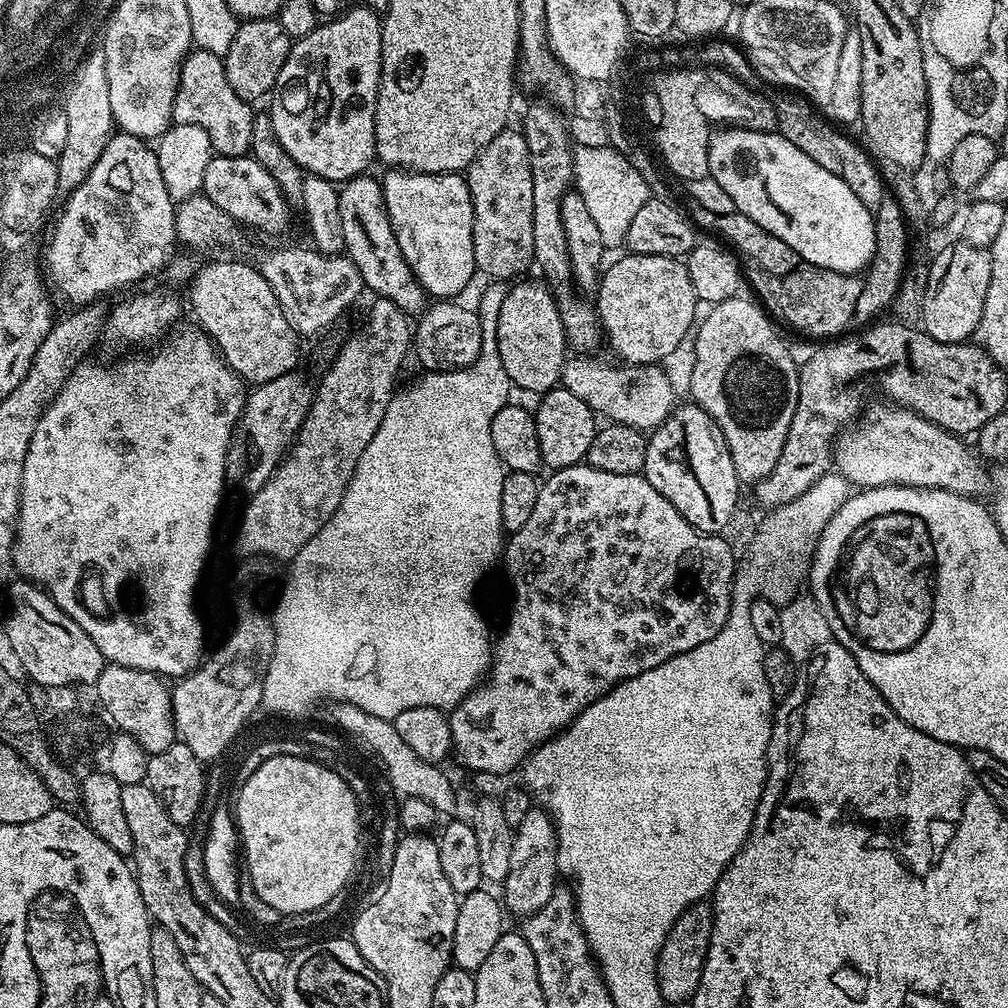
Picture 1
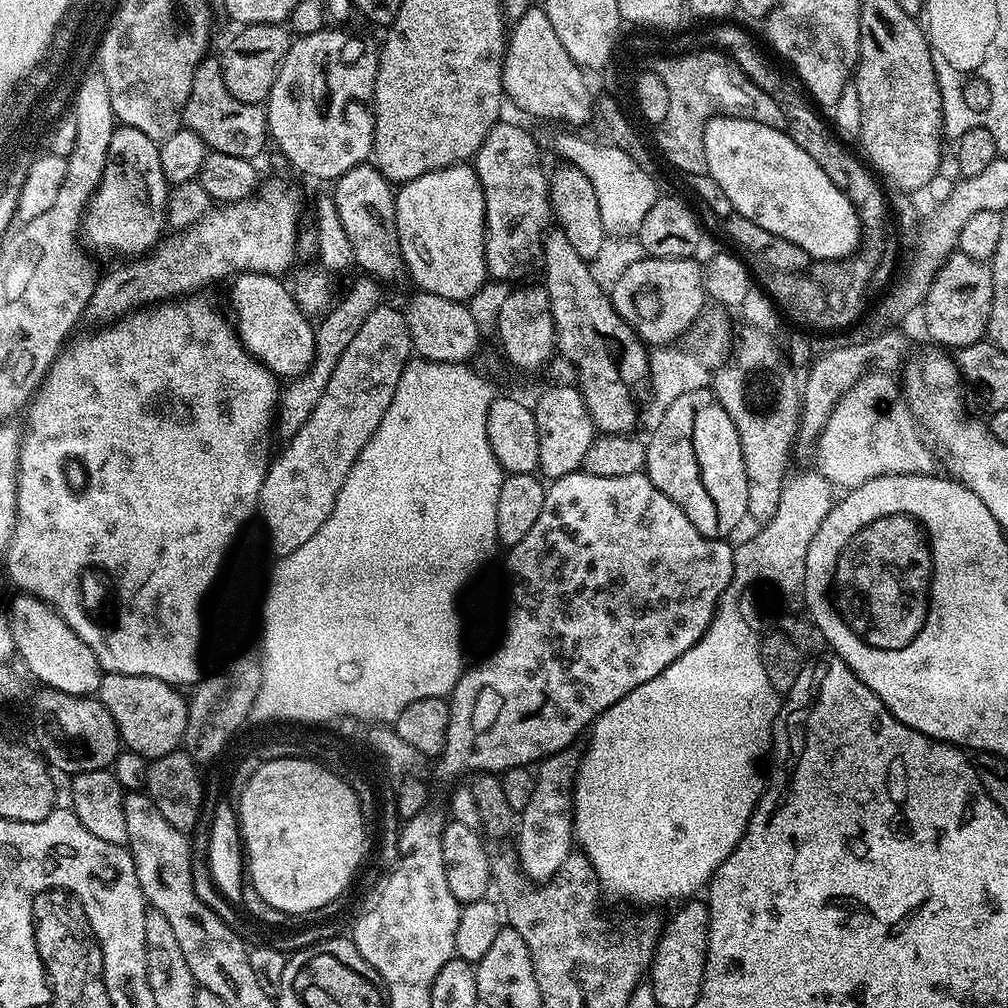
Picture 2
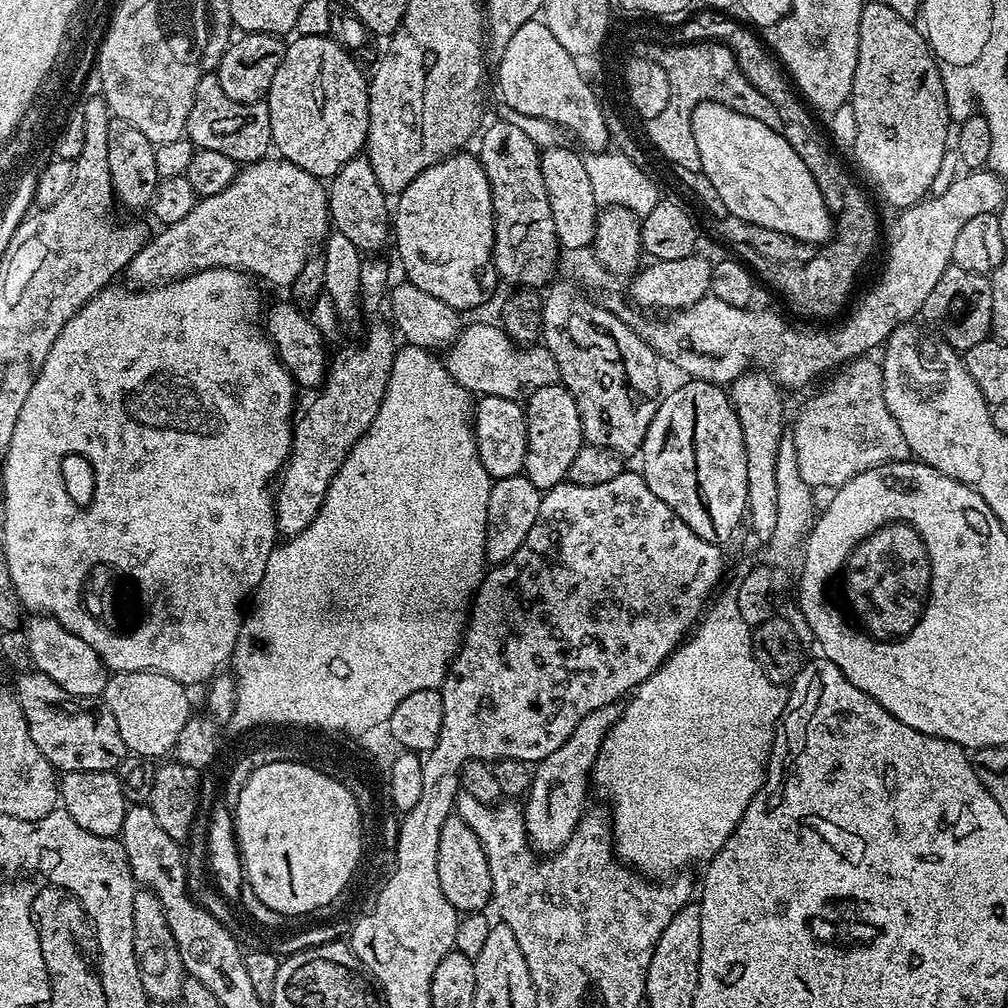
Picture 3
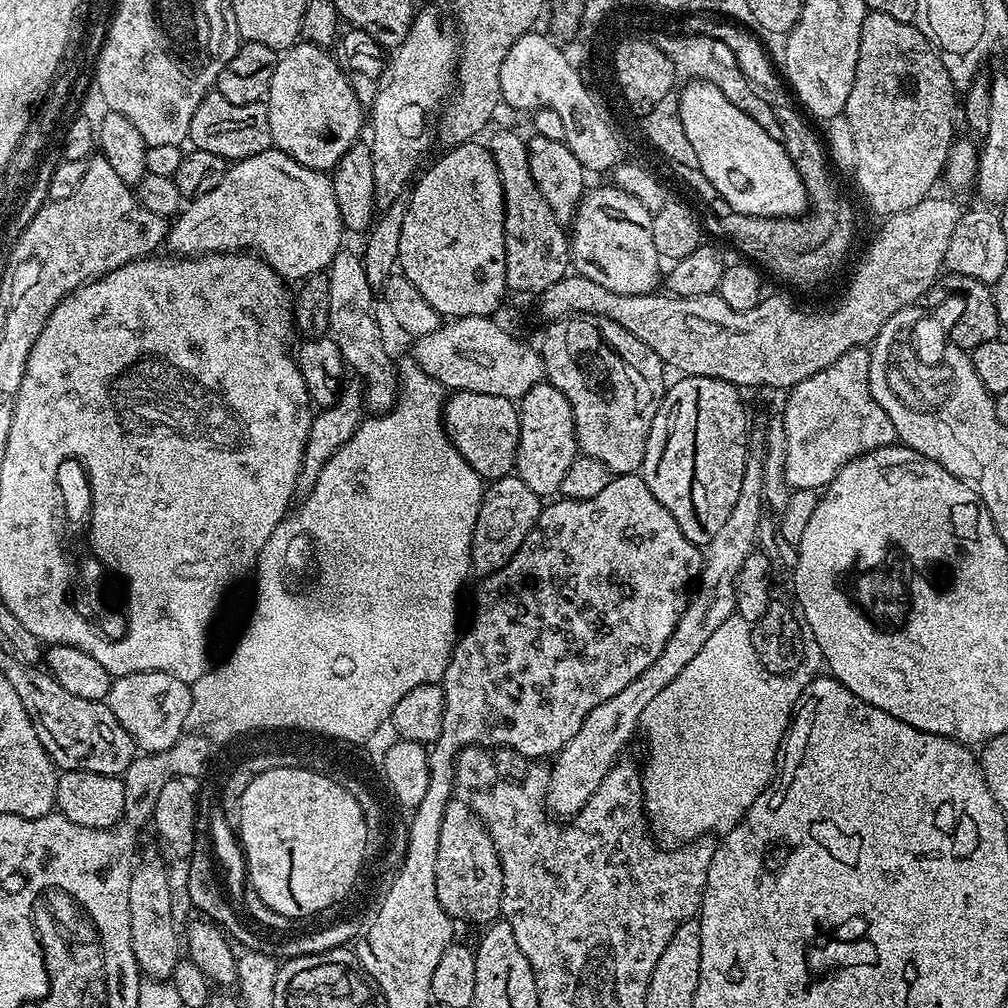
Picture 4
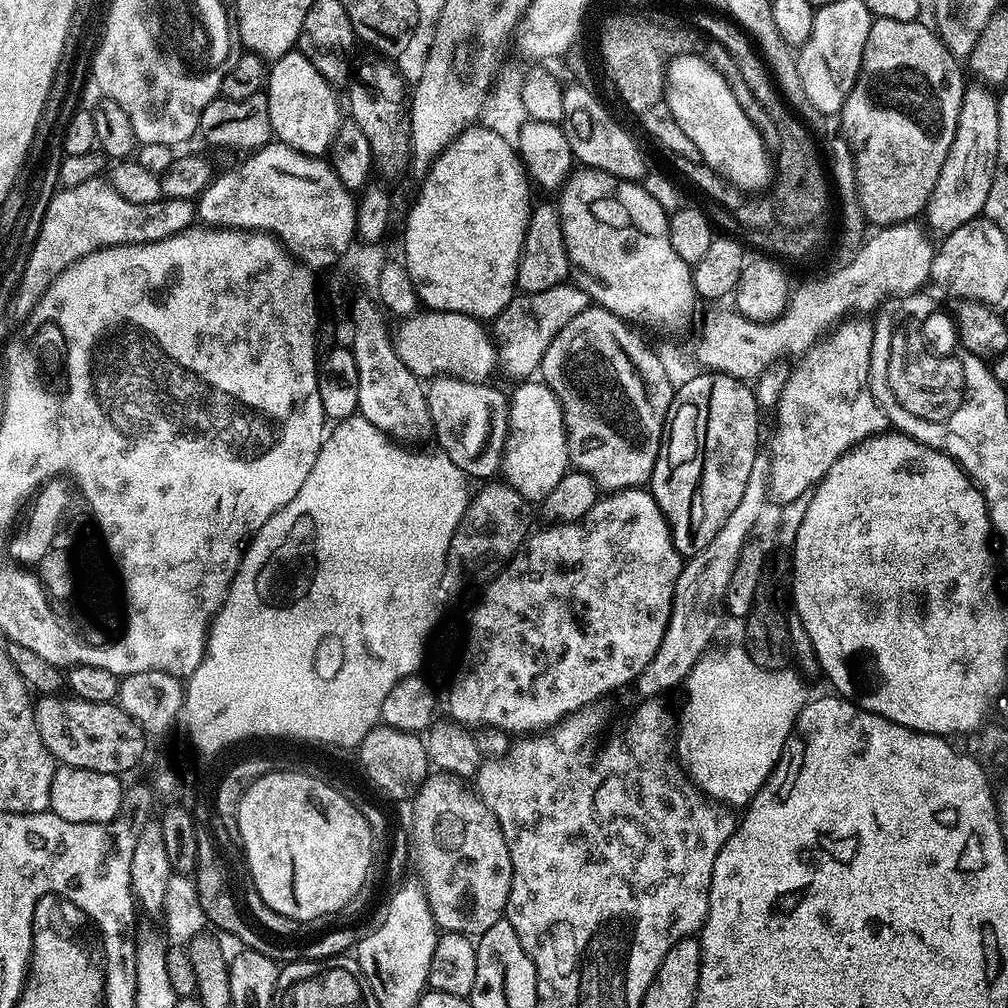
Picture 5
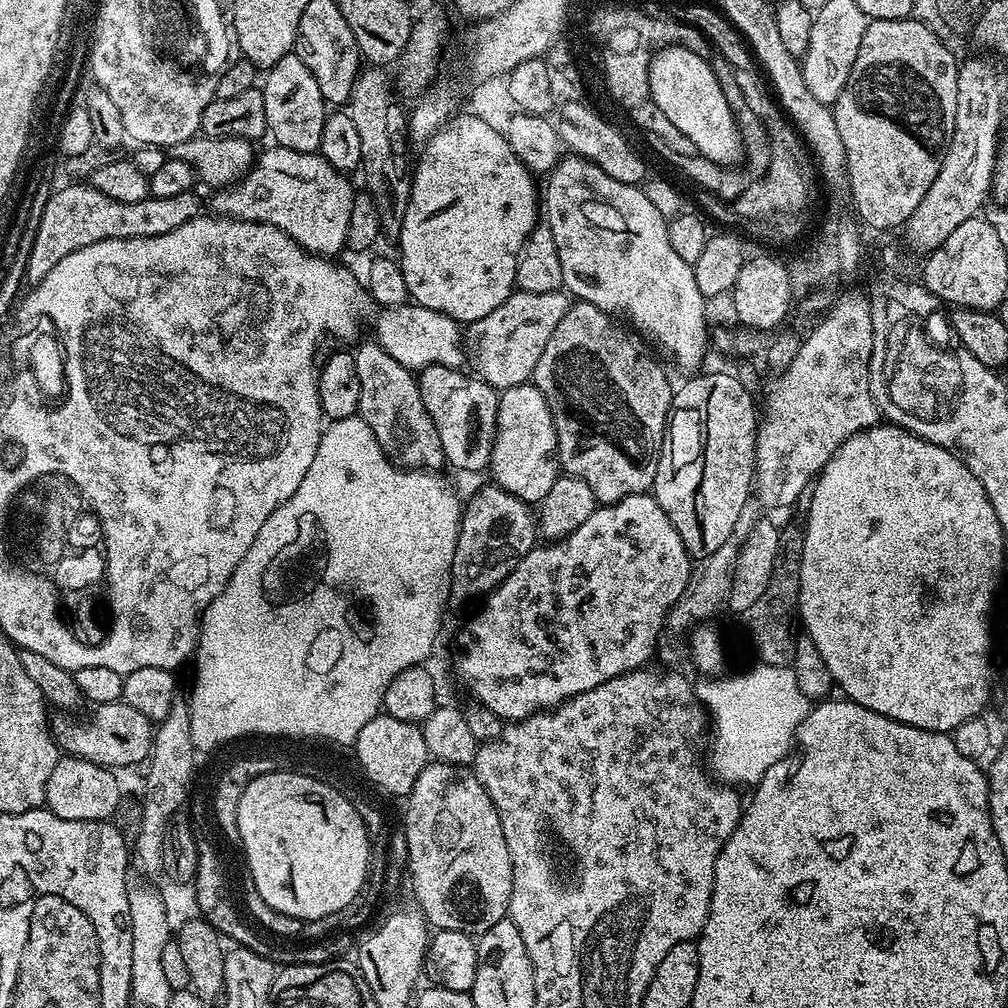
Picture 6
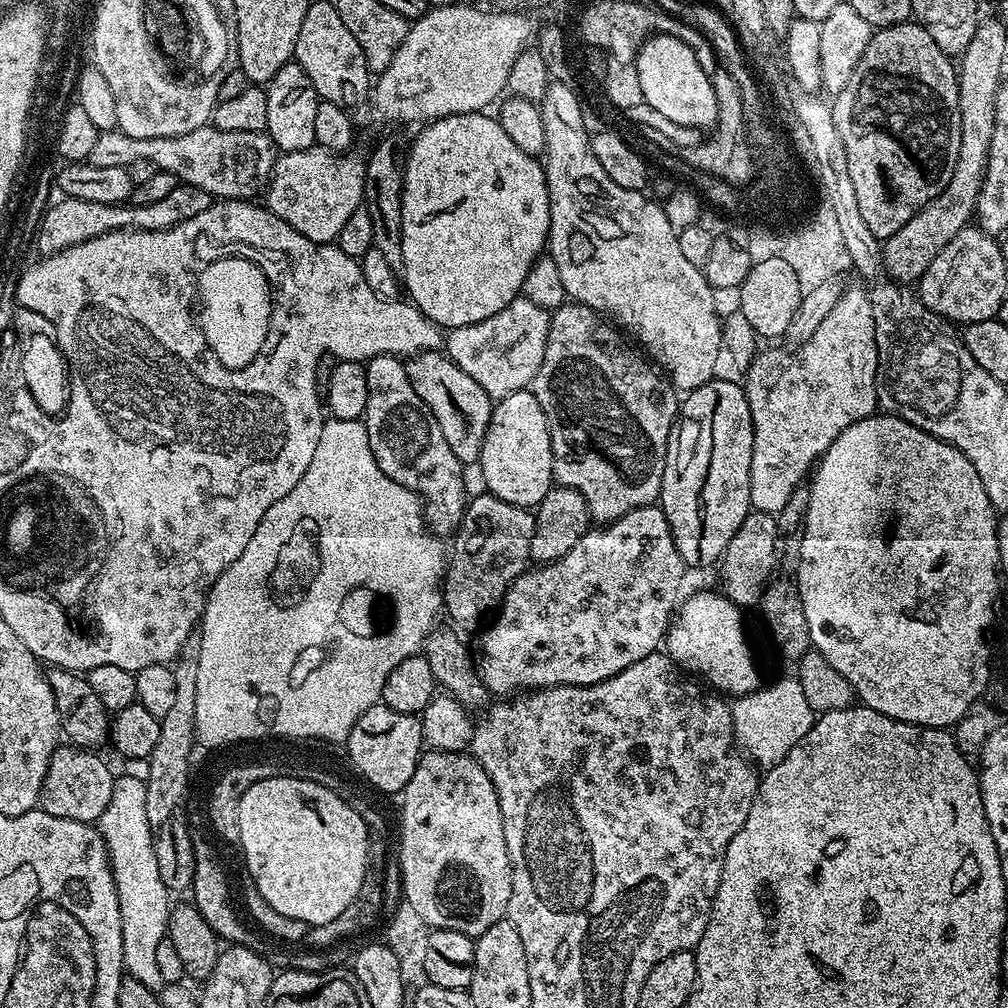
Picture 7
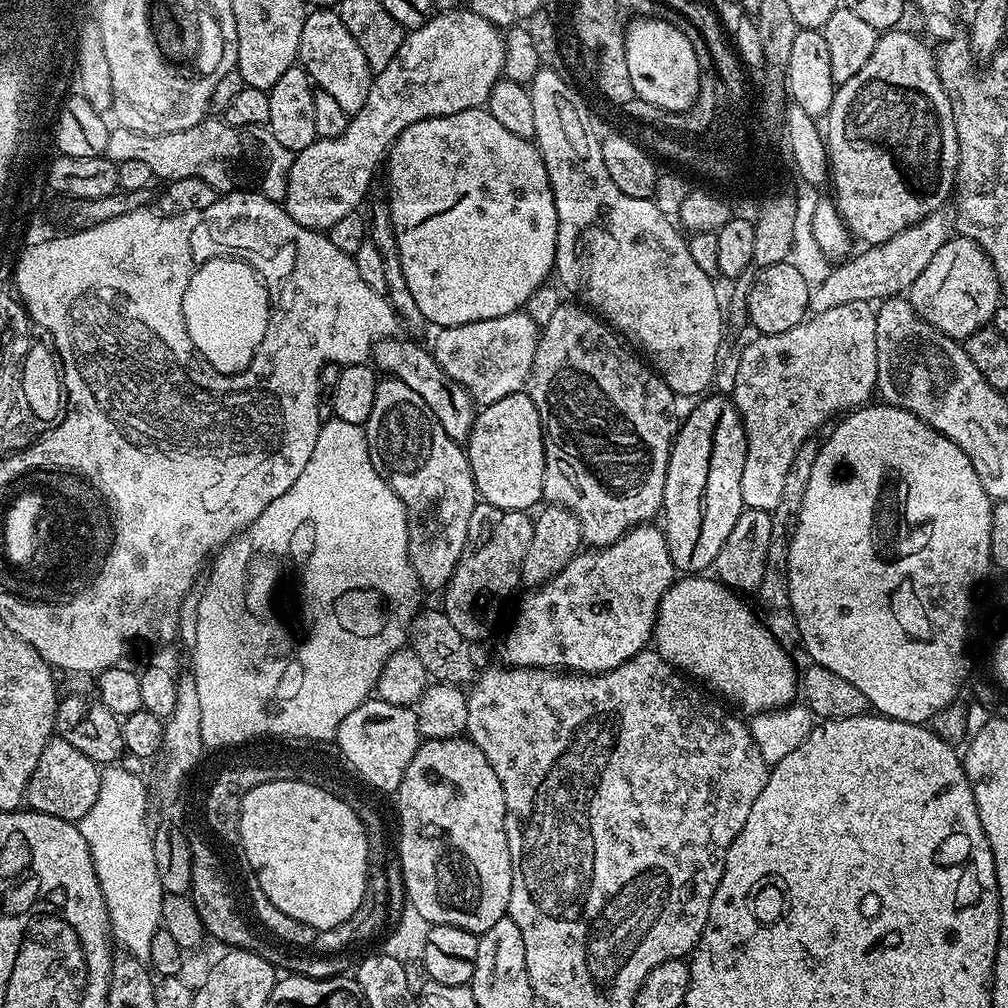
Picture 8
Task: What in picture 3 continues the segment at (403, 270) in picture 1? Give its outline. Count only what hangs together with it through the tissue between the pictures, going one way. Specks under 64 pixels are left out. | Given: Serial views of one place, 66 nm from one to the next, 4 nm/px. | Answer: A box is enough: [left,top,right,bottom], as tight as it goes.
[326,154,390,254]

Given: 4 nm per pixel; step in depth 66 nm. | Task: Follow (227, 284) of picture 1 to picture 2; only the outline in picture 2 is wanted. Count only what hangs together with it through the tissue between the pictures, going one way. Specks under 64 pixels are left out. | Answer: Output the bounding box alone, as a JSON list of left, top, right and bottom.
[231,272,316,378]

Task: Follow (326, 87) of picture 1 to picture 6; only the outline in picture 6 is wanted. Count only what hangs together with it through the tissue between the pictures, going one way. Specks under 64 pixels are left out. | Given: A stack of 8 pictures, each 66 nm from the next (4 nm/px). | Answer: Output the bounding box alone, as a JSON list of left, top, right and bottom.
[262,54,326,152]

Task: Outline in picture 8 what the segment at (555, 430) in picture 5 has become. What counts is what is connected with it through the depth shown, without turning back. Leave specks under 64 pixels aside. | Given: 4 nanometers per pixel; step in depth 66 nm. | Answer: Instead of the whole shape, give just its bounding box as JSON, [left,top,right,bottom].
[466,391,544,512]

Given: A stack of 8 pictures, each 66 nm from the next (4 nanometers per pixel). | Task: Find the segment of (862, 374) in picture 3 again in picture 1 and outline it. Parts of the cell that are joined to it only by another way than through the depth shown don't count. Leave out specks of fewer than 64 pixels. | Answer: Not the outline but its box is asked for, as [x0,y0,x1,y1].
[834,407,990,498]

